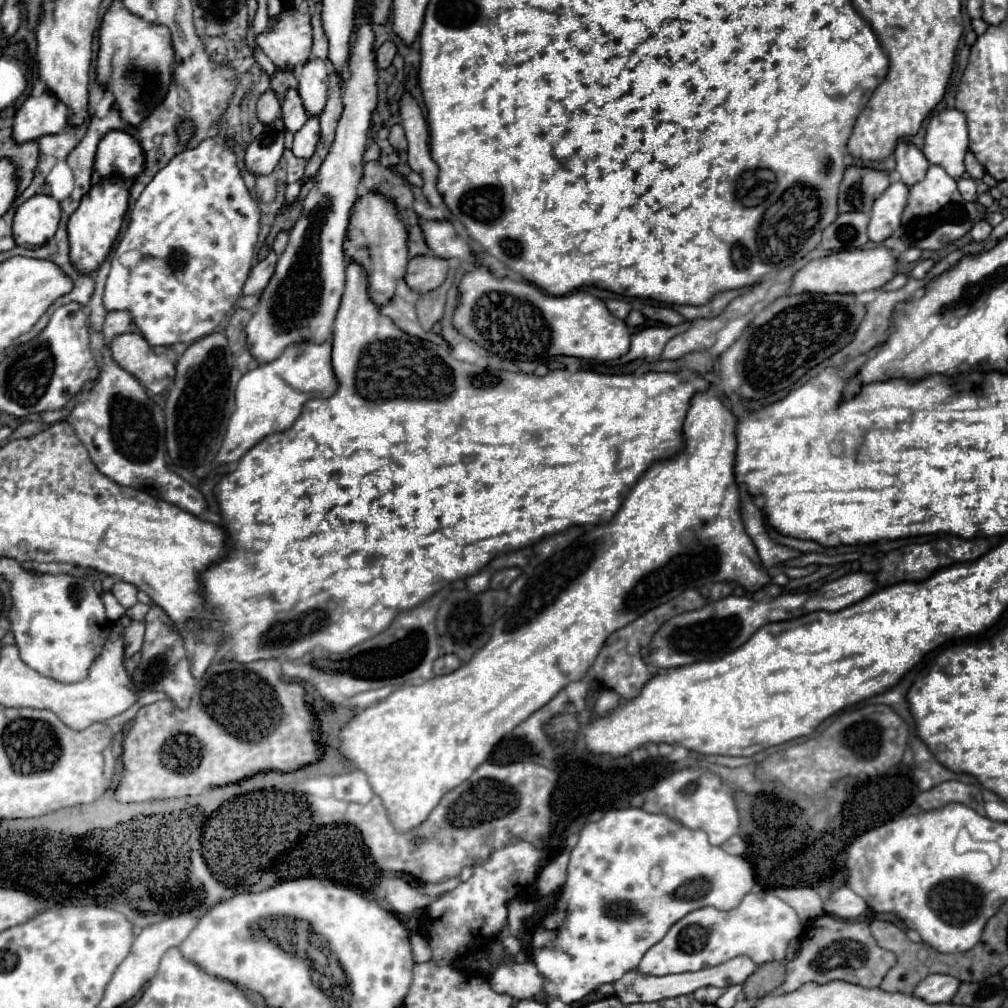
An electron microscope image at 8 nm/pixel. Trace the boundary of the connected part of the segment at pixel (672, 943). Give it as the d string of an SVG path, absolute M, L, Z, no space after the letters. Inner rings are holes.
M770 890L758 894L746 894L742 902L732 910L718 910L712 906L700 908L678 920L668 934L654 944L638 964L638 970L644 974L666 976L678 972L696 972L708 966L718 966L736 956L748 956L758 966L784 960L788 944L802 934L802 922L796 912ZM690 926L690 942L686 938L686 928Z

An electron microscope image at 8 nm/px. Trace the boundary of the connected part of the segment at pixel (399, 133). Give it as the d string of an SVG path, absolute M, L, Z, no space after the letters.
M394 124L390 128L390 136L388 136L388 142L394 146L394 150L398 152L406 152L408 150L408 144L406 144L406 136L404 136L404 128Z

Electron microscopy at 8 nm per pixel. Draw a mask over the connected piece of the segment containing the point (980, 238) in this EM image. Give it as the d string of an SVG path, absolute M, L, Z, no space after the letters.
M980 220L980 222L976 222L976 224L972 226L970 236L972 236L972 240L974 240L976 244L980 244L980 242L984 242L984 240L990 236L990 232L992 232L992 226L990 226L986 220Z

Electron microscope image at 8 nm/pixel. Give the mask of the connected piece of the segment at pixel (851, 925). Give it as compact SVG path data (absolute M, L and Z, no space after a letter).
M820 916L812 924L808 924L800 952L786 966L786 980L780 992L798 990L806 982L830 982L830 980L846 980L852 984L860 984L866 988L880 986L886 972L896 964L896 954L884 950L876 944L870 926L866 922L850 922L834 916Z

